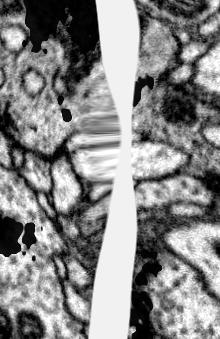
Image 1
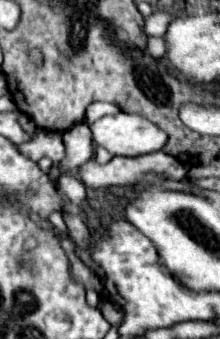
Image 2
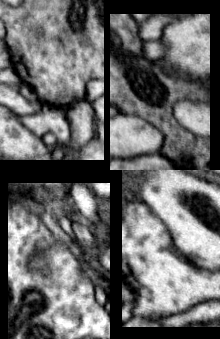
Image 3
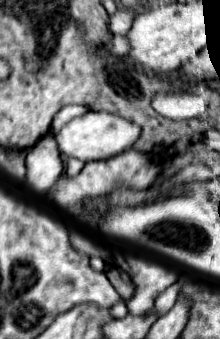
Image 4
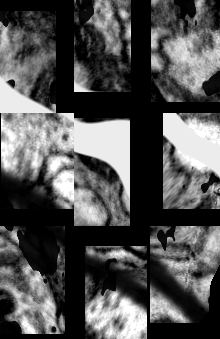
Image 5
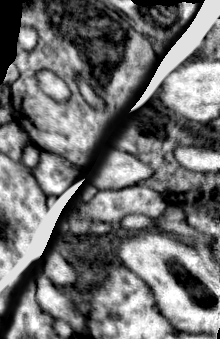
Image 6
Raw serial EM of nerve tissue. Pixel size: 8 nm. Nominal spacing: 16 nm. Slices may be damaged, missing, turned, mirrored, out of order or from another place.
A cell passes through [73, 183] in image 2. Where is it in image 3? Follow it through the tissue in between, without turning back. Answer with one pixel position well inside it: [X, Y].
[83, 197]

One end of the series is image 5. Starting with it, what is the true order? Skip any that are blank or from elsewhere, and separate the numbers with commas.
5, 3, 2, 4, 1, 6

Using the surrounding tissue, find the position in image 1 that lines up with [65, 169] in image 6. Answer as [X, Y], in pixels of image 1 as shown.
[40, 162]

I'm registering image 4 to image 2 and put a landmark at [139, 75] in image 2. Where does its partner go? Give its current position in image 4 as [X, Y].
[108, 73]

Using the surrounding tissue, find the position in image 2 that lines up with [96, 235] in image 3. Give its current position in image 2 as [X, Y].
[87, 224]

